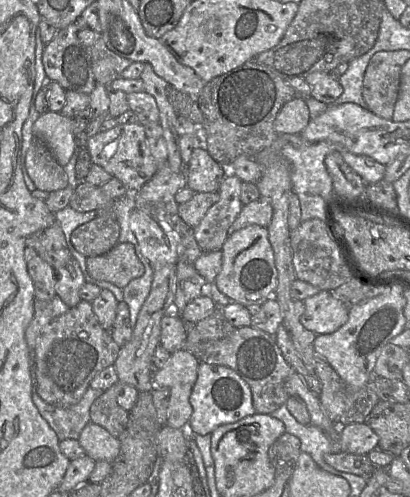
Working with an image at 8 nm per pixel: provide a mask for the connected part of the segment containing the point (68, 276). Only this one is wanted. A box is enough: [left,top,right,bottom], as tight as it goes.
[55,257,86,308]

